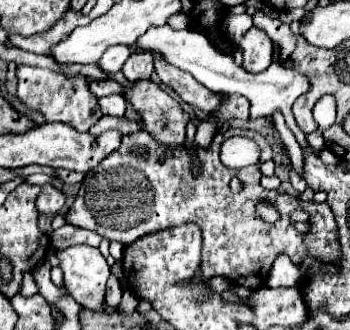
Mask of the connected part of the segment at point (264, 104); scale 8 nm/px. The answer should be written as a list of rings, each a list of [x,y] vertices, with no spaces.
[[[169,25],[149,29],[145,35],[141,35],[137,39],[137,45],[143,47],[143,49],[153,49],[153,51],[161,53],[171,65],[189,71],[201,85],[205,85],[213,93],[222,92],[224,94],[237,94],[247,97],[250,103],[251,119],[259,119],[259,117],[271,115],[275,110],[280,110],[287,126],[294,133],[301,148],[318,155],[320,154],[321,151],[314,149],[306,141],[304,132],[298,127],[292,114],[291,107],[295,103],[295,99],[309,91],[307,77],[301,75],[297,69],[289,69],[289,67],[283,67],[279,61],[273,61],[265,73],[249,73],[243,67],[237,67],[233,57],[227,57],[227,55],[219,53],[217,49],[213,49],[213,45],[207,41],[207,37],[203,33],[191,31],[191,29],[175,31]]]

